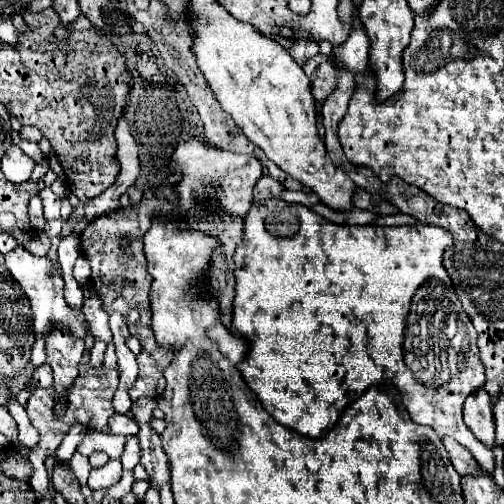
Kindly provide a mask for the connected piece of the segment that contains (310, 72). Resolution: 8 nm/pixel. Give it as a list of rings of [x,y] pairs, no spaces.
[[[316,55],[308,59],[308,63],[302,67],[308,79],[312,81],[314,99],[322,105],[326,97],[336,89],[336,69],[328,63],[326,55]]]

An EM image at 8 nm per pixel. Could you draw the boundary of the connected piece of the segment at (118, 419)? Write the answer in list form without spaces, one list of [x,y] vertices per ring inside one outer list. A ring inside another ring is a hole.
[[[120,413],[112,415],[108,427],[110,427],[110,433],[112,433],[112,435],[126,435],[126,437],[136,435],[138,429],[140,429],[136,421],[132,421],[128,415],[120,415]]]

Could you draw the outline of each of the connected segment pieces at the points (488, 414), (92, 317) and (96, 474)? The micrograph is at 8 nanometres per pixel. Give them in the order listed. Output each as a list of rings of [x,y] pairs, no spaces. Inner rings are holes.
[[[484,389],[468,397],[464,403],[464,423],[476,435],[476,439],[488,449],[494,447],[494,415],[490,397]]]
[[[84,287],[84,307],[82,313],[86,317],[86,321],[90,323],[90,331],[96,339],[102,341],[112,341],[112,333],[108,327],[108,313],[104,311],[104,303],[100,299],[100,295],[92,289],[92,287]]]
[[[112,459],[108,461],[104,467],[100,469],[92,469],[90,477],[88,477],[88,487],[92,491],[98,491],[98,489],[108,489],[112,487],[114,483],[120,481],[120,475],[122,475],[122,465],[118,459]]]

